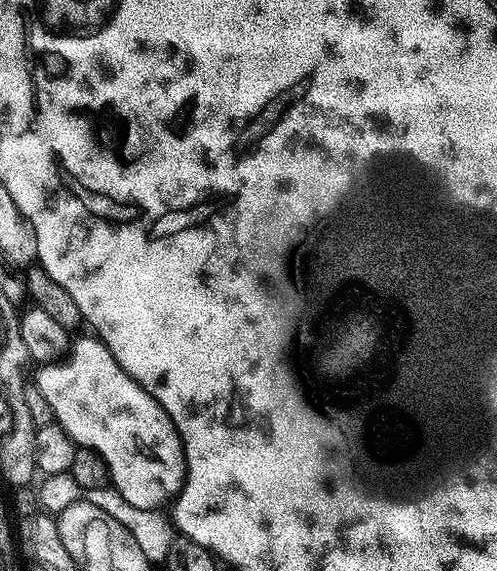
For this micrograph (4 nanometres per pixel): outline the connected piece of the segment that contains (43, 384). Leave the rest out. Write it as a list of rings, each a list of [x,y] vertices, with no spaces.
[[[95,335],[80,337],[59,361],[41,364],[34,385],[52,412],[52,420],[72,441],[73,445],[88,449],[104,461],[111,488],[130,503],[130,507],[159,510],[175,498],[184,485],[184,445],[180,442],[174,423],[166,411],[149,395],[148,390],[134,380],[110,355],[108,348]]]

